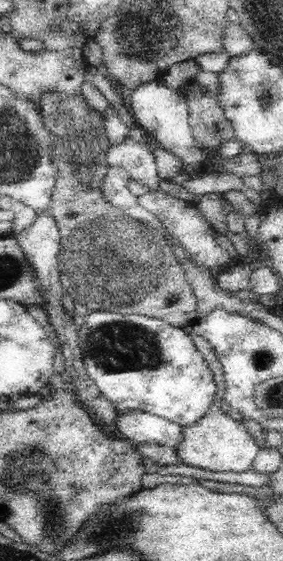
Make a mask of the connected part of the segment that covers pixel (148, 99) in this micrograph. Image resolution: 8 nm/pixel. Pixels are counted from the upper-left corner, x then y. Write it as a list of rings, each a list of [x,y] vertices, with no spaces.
[[[162,82],[142,85],[126,94],[125,104],[134,118],[136,126],[152,134],[158,143],[166,149],[178,154],[186,165],[201,168],[207,155],[195,147],[190,128],[190,94],[187,91],[170,93]]]

